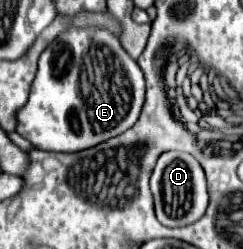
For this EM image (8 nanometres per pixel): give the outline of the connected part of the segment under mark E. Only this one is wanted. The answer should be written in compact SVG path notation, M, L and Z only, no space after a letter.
M66 28L40 54L28 102L16 112L16 132L36 148L78 152L134 126L144 104L144 74L138 62L106 28Z

